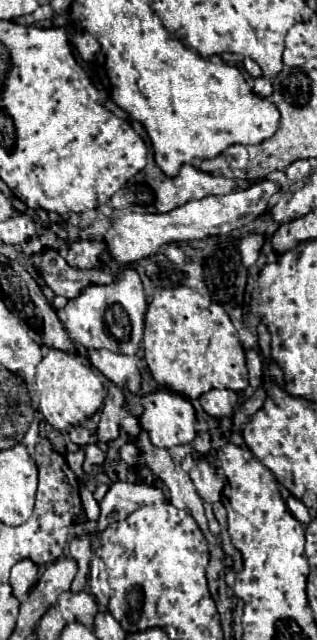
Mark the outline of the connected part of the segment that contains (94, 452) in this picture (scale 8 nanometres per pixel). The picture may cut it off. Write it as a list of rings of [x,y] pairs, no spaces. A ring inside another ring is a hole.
[[[96,444],[88,445],[84,448],[85,461],[83,464],[84,471],[87,472],[92,465],[104,463],[104,452]]]

